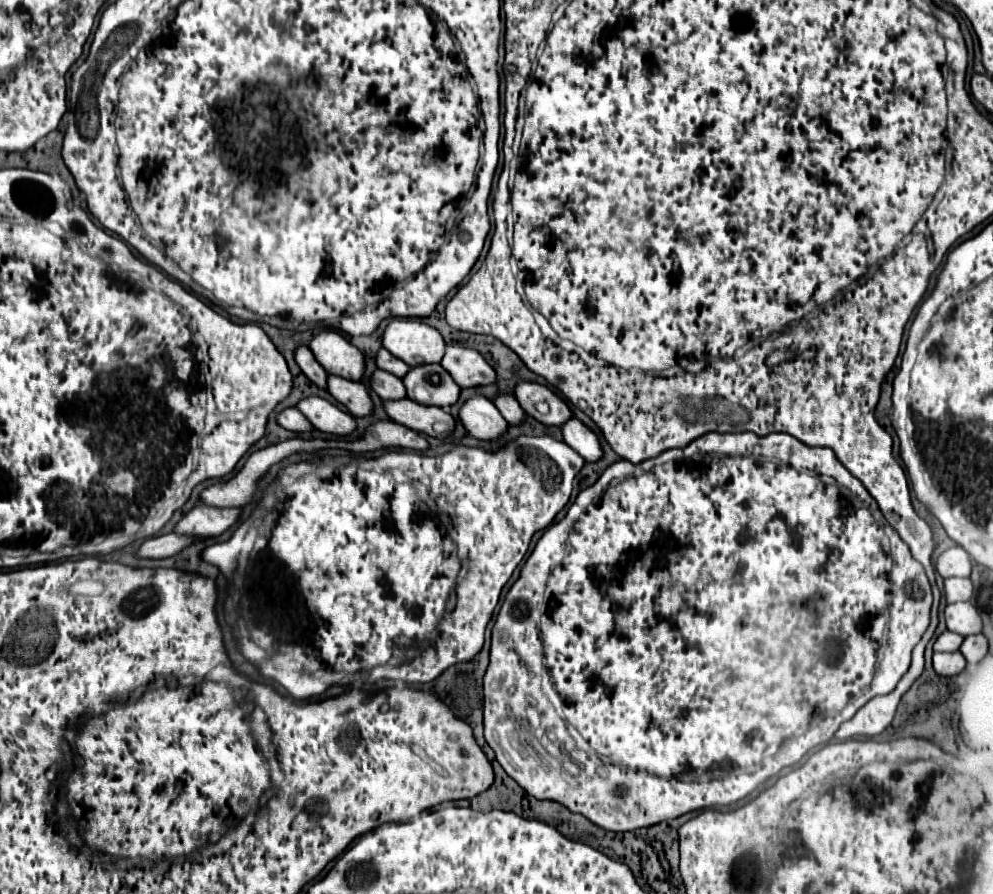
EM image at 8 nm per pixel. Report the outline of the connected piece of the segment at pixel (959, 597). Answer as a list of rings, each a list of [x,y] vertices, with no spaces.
[[[961,577],[945,579],[945,597],[947,597],[947,603],[969,601],[971,593],[973,593],[971,579],[961,579]]]

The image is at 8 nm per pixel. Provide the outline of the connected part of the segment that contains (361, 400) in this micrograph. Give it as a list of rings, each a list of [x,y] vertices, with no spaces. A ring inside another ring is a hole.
[[[329,375],[329,393],[341,405],[345,405],[353,417],[367,417],[373,413],[373,401],[363,383],[355,383],[337,375]]]

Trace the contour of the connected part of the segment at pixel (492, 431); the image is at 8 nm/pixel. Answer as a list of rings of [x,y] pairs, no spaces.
[[[471,397],[459,411],[459,417],[465,429],[479,441],[495,441],[499,439],[509,423],[503,419],[499,409],[485,397]]]

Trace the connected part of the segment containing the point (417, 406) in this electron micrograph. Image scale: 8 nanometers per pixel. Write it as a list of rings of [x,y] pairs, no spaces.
[[[411,399],[385,401],[385,411],[395,423],[403,423],[405,427],[409,427],[413,431],[427,433],[431,437],[435,437],[435,431],[433,431],[435,421],[445,421],[449,425],[455,423],[455,419],[451,417],[449,411],[445,411],[441,407],[427,407],[427,405],[411,401]]]

